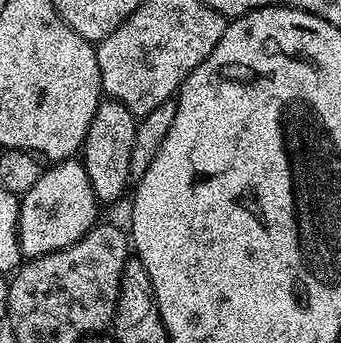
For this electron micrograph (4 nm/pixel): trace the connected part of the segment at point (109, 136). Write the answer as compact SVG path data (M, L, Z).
M110 99L100 100L93 115L93 123L89 123L87 138L83 140L81 160L93 183L95 197L101 203L117 200L126 191L127 181L132 180L129 159L133 155L136 124L137 118L121 102Z

